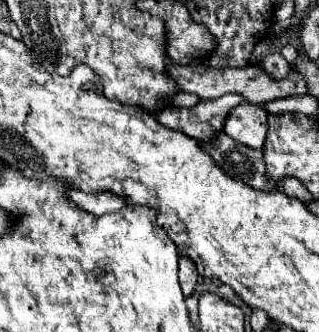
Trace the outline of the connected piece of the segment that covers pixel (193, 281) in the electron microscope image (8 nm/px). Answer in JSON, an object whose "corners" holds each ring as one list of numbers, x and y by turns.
{"corners":[[180,259,180,285,182,285,184,297,190,297,198,285,196,265,192,265,192,261,188,259]]}

